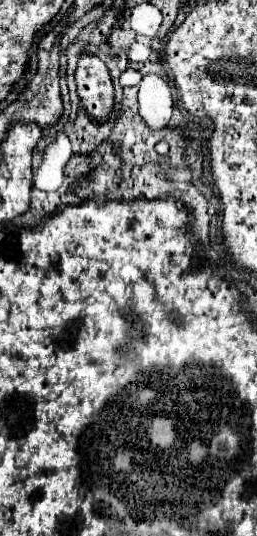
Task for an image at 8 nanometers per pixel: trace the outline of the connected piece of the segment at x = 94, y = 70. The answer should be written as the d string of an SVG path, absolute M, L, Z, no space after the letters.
M81 55L75 69L77 93L93 121L105 121L113 109L113 83L109 69L97 55Z

